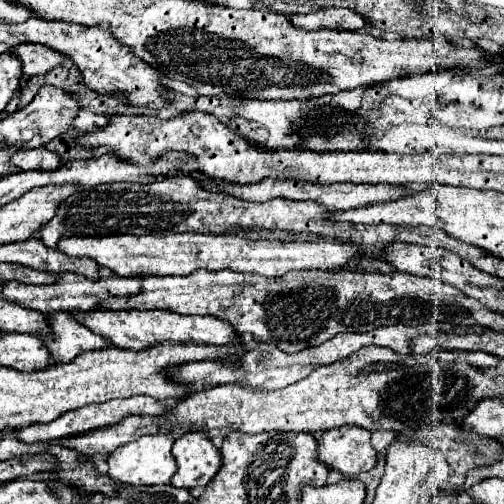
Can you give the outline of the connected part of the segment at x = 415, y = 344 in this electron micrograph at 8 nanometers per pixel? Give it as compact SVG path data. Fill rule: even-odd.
M418 336L416 340L412 340L410 350L412 350L414 354L426 354L426 352L430 352L432 348L436 348L436 344L438 344L438 342L430 342L430 336Z

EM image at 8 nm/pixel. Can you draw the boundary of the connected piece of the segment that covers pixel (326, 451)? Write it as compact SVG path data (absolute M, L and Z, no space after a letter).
M342 426L324 432L318 440L318 458L344 476L356 476L376 466L378 454L370 444L370 432L358 426Z

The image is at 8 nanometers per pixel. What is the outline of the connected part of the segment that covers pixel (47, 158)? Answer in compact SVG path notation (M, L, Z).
M22 148L12 156L12 164L20 170L56 170L60 166L60 156L46 148Z

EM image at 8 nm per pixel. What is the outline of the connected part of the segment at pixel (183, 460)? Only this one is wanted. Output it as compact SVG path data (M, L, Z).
M188 432L174 442L172 454L178 464L178 472L172 478L172 486L178 488L196 488L206 486L216 470L222 466L218 448L206 434Z

